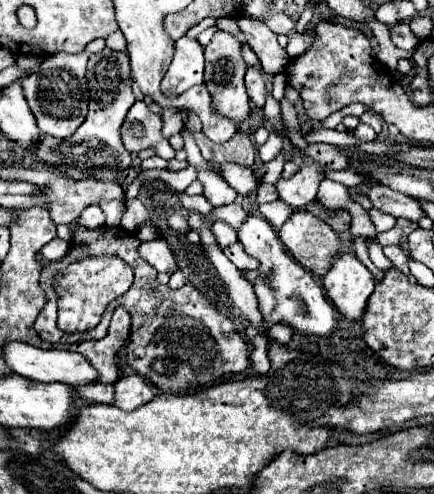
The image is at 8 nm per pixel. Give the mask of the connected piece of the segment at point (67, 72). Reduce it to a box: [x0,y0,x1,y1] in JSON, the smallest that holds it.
[22,50,90,140]

